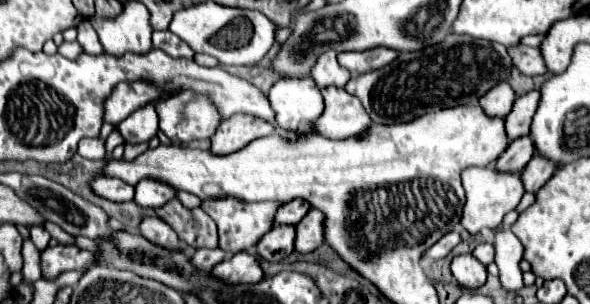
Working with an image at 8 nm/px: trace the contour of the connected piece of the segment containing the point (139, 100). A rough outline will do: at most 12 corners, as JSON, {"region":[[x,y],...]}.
{"region":[[120,82],[104,100],[104,122],[116,126],[158,98],[148,82]]}

